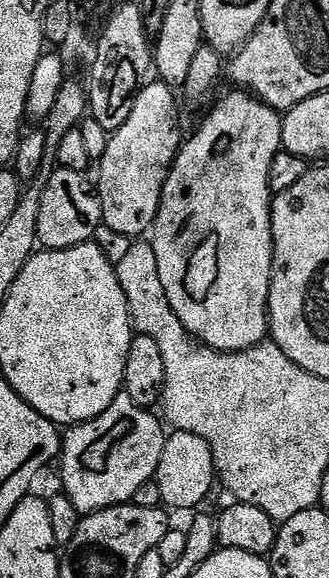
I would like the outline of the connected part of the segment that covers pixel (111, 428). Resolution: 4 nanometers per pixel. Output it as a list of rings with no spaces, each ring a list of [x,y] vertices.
[[[122,392],[111,400],[107,412],[64,431],[59,455],[63,493],[81,515],[132,503],[135,492],[156,479],[167,430],[153,413]]]

